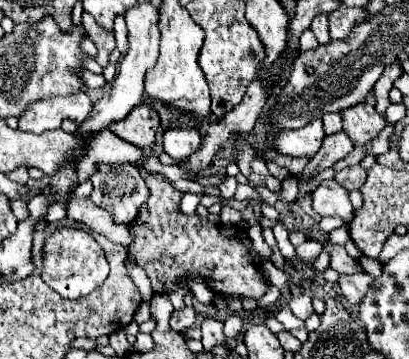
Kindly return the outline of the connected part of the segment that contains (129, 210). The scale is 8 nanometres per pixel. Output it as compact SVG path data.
M101 164L97 174L93 174L91 182L91 200L97 206L109 210L117 222L133 222L137 218L137 212L141 212L141 206L149 198L149 188L145 180L131 164Z

